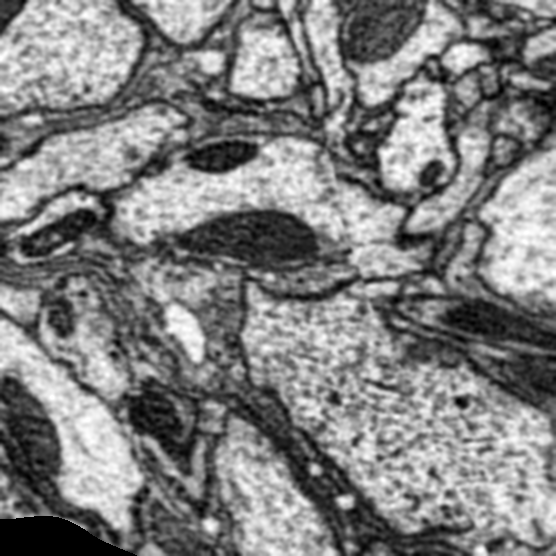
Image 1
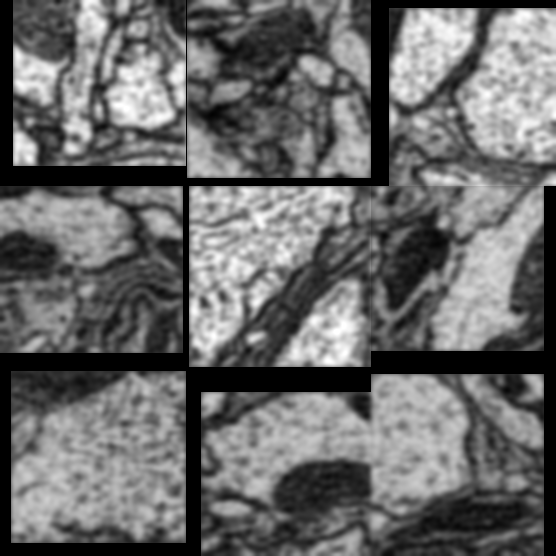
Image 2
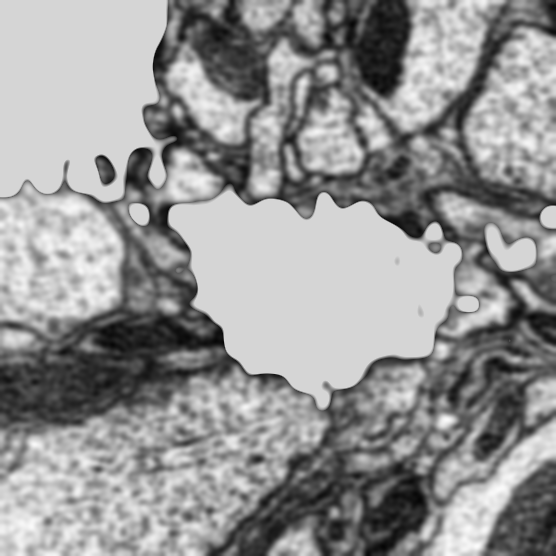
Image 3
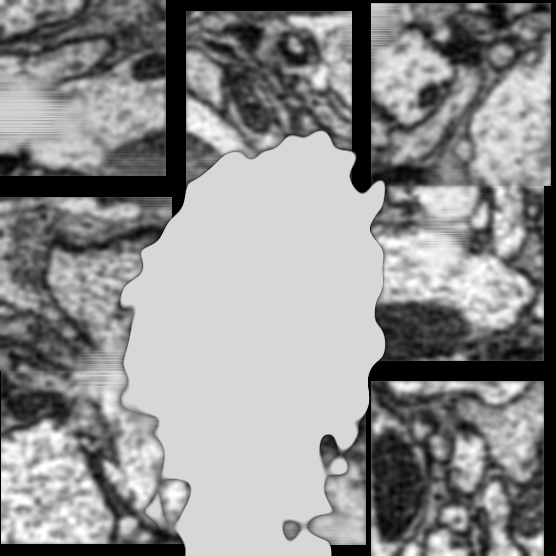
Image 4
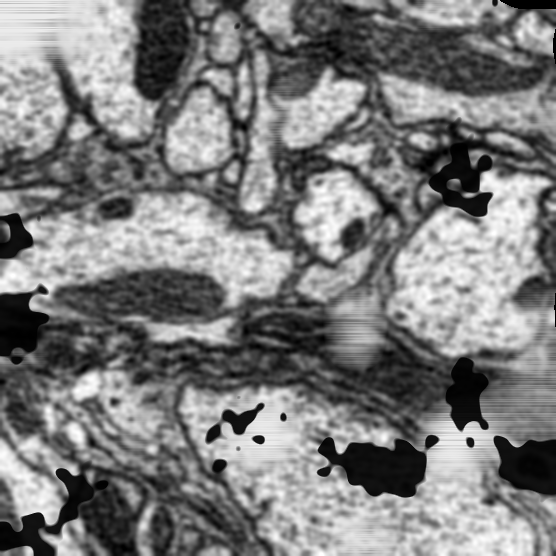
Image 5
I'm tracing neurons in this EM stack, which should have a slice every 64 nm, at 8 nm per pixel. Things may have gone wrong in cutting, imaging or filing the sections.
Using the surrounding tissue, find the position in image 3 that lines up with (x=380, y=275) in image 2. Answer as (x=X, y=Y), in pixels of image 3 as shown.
(x=362, y=519)

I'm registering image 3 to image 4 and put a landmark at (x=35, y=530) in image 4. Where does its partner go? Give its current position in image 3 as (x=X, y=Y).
(x=545, y=143)

